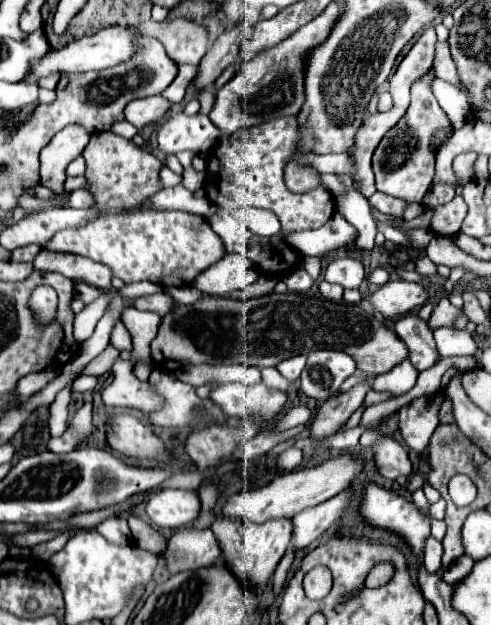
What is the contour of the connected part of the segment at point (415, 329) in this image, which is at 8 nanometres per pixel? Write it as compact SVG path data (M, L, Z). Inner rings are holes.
M407 314L399 318L399 322L393 324L393 330L405 342L409 350L409 360L419 372L433 368L439 362L433 332L429 330L429 324L417 314Z

